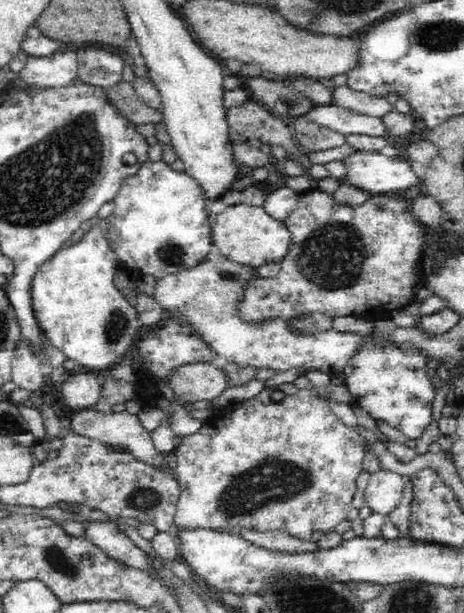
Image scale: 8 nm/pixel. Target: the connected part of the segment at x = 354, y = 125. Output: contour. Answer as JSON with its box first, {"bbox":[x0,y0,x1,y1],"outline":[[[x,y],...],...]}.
{"bbox":[304,105,389,138],"outline":[[[335,105],[316,106],[310,113],[304,114],[307,120],[343,134],[366,134],[388,138],[389,131],[382,117],[357,114],[352,110]]]}

